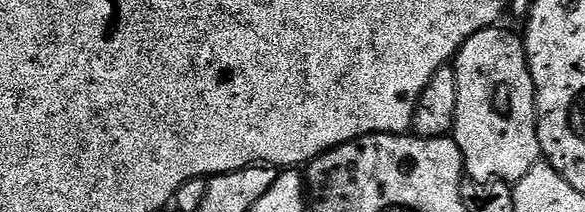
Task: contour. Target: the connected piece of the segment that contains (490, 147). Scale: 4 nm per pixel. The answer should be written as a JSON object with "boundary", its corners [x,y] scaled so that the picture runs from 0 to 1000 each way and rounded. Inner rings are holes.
{"boundary":[[[846,118],[827,137],[821,156],[814,156],[793,203],[783,236],[779,274],[774,283],[773,311],[779,344],[779,571],[773,646],[779,665],[779,684],[790,726],[790,764],[793,807],[798,830],[814,854],[827,854],[838,863],[844,844],[853,844],[856,863],[880,868],[889,835],[896,835],[896,816],[903,816],[903,797],[909,797],[909,778],[923,764],[926,708],[923,703],[923,665],[920,660],[920,538],[913,509],[913,387],[909,382],[909,344],[903,325],[903,288],[899,283],[899,208],[891,179],[885,184],[872,146],[863,146],[858,118]]]}

